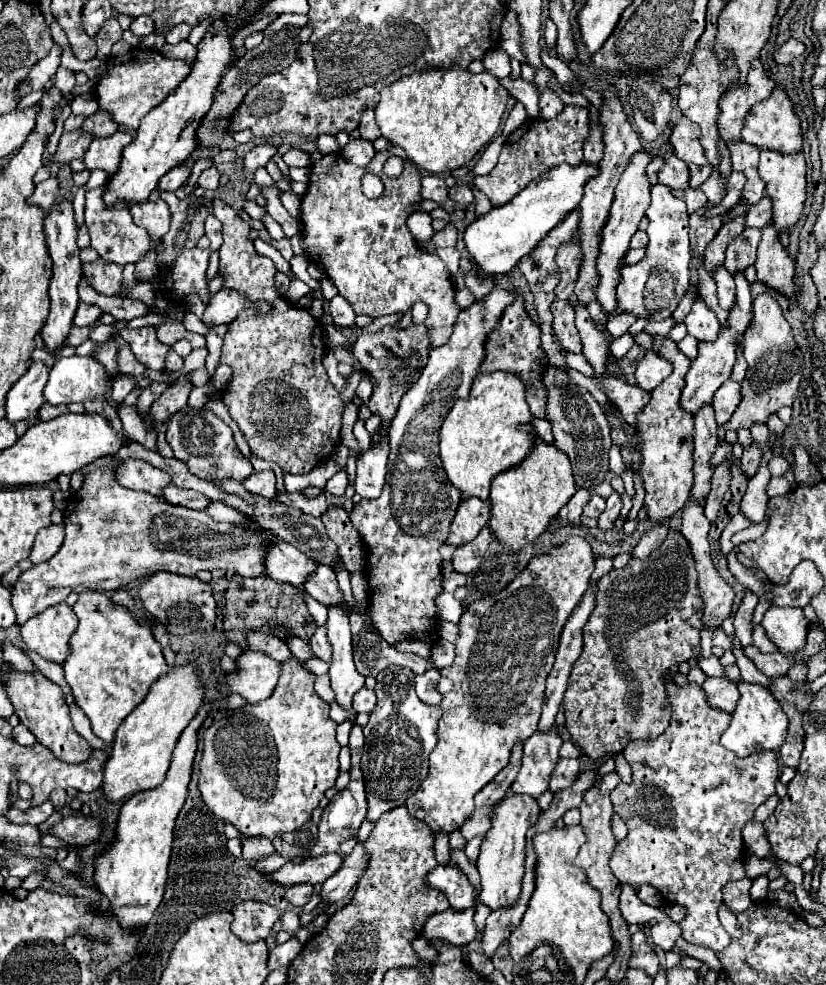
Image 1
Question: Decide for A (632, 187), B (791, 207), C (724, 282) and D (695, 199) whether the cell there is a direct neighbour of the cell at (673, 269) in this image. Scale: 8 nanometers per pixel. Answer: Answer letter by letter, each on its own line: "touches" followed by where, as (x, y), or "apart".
A: touches (617, 286)
B: apart
C: apart
D: touches (682, 200)

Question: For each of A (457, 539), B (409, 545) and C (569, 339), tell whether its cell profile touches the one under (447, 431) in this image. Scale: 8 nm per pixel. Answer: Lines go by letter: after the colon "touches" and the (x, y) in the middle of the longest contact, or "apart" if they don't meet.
A: touches (475, 497)
B: touches (439, 438)
C: apart

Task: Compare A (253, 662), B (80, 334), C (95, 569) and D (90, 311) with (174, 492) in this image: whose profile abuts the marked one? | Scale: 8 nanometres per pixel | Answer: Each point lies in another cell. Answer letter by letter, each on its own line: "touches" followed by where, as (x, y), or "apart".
A: apart
B: apart
C: touches (182, 506)
D: apart

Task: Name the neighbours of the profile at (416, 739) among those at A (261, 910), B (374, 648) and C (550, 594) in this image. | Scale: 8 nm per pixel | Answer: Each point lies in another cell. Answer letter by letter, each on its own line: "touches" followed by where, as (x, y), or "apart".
A: apart
B: touches (400, 666)
C: touches (429, 755)

